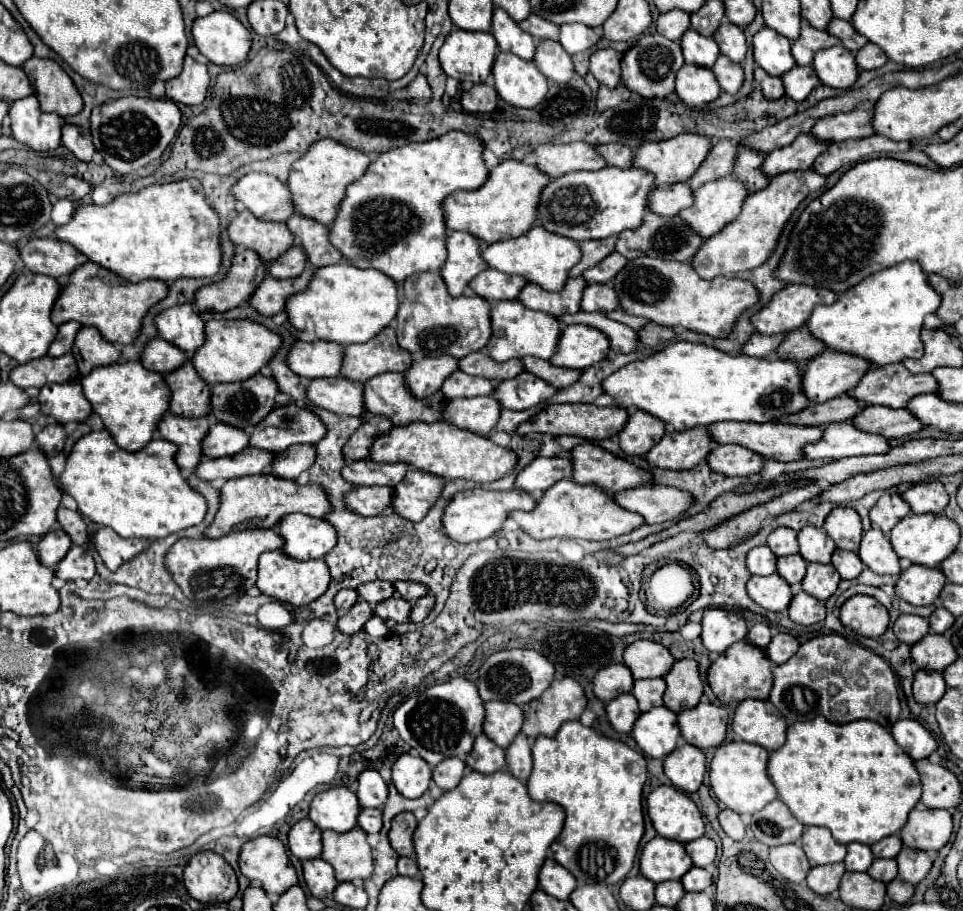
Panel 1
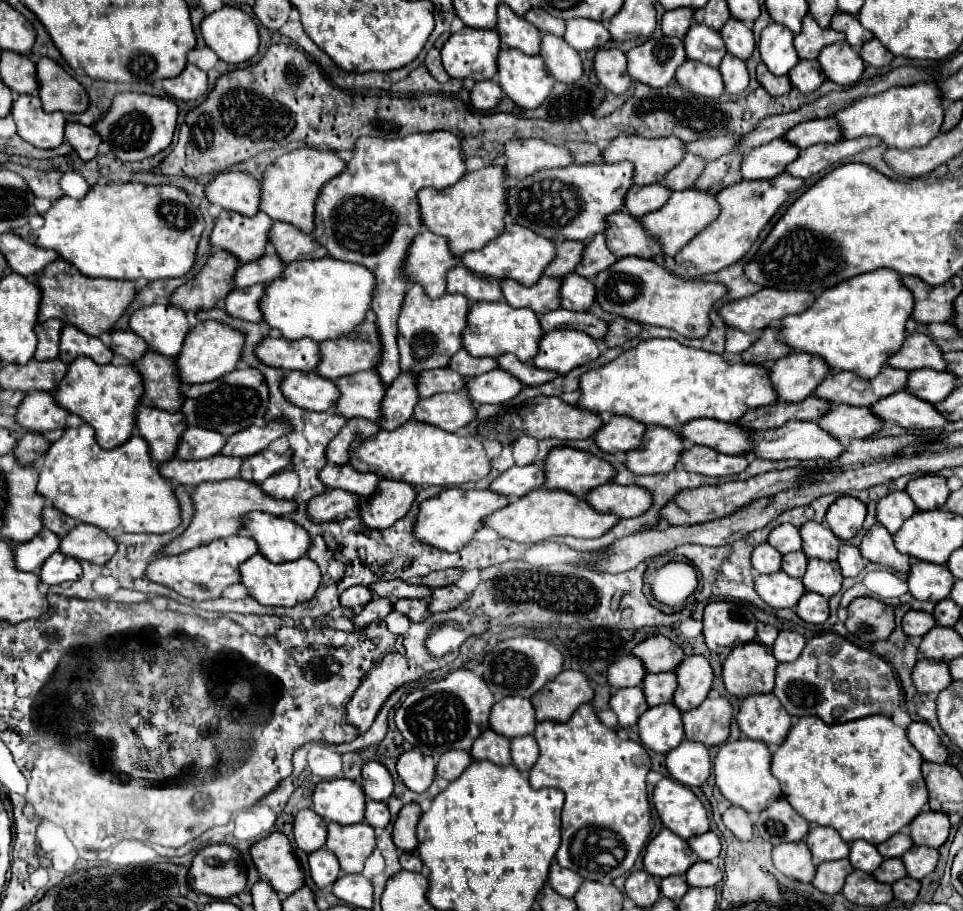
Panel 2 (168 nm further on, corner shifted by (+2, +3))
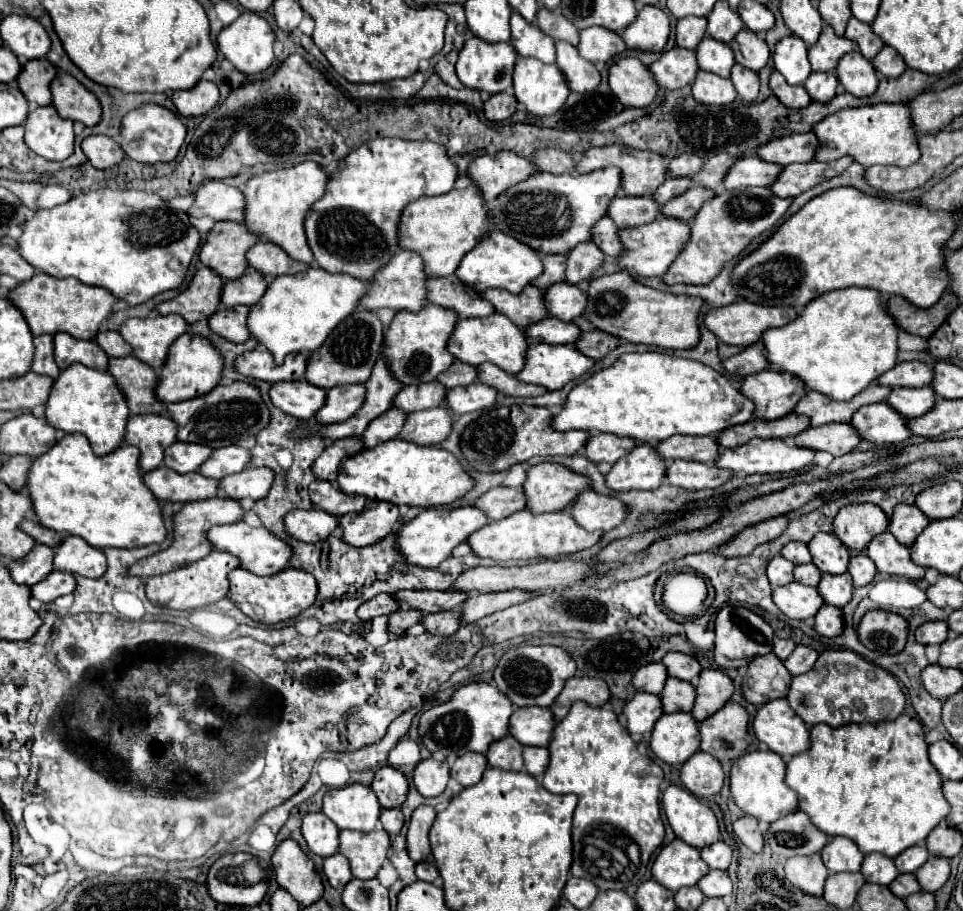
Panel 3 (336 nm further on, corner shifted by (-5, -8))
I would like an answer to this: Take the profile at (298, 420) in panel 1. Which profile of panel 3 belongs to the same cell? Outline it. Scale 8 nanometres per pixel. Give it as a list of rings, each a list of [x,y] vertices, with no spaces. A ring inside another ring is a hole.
[[[232,445],[214,449],[212,455],[200,465],[198,473],[210,479],[222,479],[224,475],[242,471],[246,465],[248,465],[248,449]]]

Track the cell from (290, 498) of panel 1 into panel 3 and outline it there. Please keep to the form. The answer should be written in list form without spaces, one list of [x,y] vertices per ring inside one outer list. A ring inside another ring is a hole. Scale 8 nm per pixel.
[[[212,497],[212,499],[204,499],[204,501],[194,501],[194,503],[186,503],[182,507],[180,513],[174,515],[174,541],[168,549],[154,553],[152,557],[140,559],[138,563],[134,563],[132,567],[128,567],[128,575],[140,577],[140,575],[160,575],[160,573],[170,573],[172,569],[180,569],[192,561],[198,561],[202,557],[206,557],[212,551],[212,545],[206,539],[206,533],[212,525],[222,525],[222,523],[234,523],[242,519],[244,509],[238,505],[238,501],[234,499],[224,499],[224,497]]]

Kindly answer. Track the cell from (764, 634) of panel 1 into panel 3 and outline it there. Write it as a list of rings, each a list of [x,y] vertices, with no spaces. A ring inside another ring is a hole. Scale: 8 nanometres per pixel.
[[[776,639],[774,641],[774,653],[776,653],[776,657],[778,659],[788,659],[788,655],[794,651],[794,647],[796,647],[796,643],[794,641],[790,641],[790,639]]]

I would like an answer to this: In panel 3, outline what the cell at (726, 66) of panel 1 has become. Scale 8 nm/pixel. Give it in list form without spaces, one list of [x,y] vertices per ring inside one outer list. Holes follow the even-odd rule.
[[[734,65],[732,67],[732,83],[738,91],[738,97],[742,101],[754,101],[758,97],[758,89],[760,89],[760,79],[758,79],[758,73],[756,71],[750,71],[742,65]]]

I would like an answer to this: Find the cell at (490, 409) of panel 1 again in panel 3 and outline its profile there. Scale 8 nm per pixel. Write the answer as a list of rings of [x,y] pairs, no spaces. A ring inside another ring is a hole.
[[[440,405],[434,409],[408,413],[398,437],[406,439],[410,443],[420,443],[420,445],[432,447],[448,437],[450,427],[452,427],[452,419],[448,415],[448,409]]]

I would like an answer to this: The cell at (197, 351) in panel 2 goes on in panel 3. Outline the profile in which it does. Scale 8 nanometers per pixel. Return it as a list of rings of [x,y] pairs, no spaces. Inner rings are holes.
[[[180,335],[180,339],[176,339],[170,349],[168,349],[168,357],[158,373],[158,381],[154,387],[154,395],[158,401],[162,403],[178,403],[178,401],[188,401],[192,397],[200,397],[208,391],[212,391],[222,375],[222,355],[218,349],[214,349],[210,345],[208,339],[204,337],[196,337],[196,335]]]

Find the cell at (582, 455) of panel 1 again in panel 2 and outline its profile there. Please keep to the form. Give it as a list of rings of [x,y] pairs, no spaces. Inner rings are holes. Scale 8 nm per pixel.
[[[557,446],[549,452],[545,464],[547,486],[567,490],[575,496],[587,496],[593,488],[613,482],[617,470],[599,456],[571,446]]]

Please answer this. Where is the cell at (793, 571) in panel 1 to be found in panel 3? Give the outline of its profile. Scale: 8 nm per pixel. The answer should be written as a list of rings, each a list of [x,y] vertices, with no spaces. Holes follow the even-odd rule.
[[[808,563],[808,565],[796,565],[796,569],[794,569],[794,581],[802,583],[802,585],[816,587],[820,583],[820,577],[822,577],[822,573],[812,563]]]

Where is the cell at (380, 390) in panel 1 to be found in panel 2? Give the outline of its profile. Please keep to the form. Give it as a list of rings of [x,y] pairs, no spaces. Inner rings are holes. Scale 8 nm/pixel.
[[[377,370],[357,372],[353,376],[335,380],[335,384],[341,390],[341,398],[337,400],[339,414],[345,418],[367,418],[375,422],[383,416],[381,402],[387,386]]]

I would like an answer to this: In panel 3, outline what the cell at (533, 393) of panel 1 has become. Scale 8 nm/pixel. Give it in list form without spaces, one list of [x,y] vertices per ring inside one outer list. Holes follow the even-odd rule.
[[[472,383],[468,387],[446,389],[444,403],[452,415],[464,415],[470,411],[492,407],[496,401],[496,395],[498,395],[496,389],[482,383]]]

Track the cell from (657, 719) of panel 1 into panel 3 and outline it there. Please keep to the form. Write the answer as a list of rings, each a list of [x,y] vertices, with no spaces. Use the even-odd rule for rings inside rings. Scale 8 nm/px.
[[[690,713],[662,715],[654,725],[650,749],[668,765],[684,765],[700,747],[698,721]]]

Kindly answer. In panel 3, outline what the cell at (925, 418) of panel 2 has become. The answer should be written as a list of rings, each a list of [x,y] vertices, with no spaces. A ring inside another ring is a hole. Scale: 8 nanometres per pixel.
[[[872,403],[860,407],[850,419],[854,431],[868,443],[874,445],[896,445],[908,441],[908,429],[904,427],[904,417],[896,415],[886,403]]]

